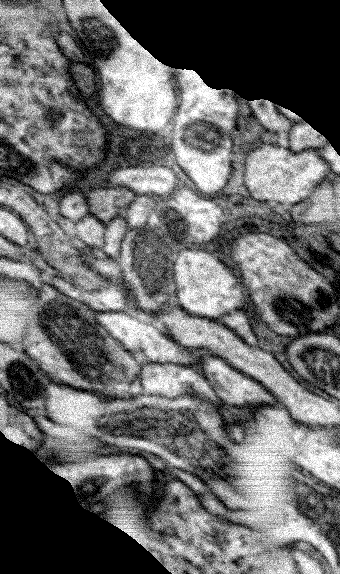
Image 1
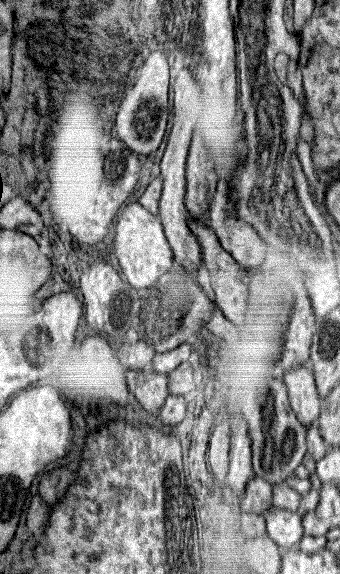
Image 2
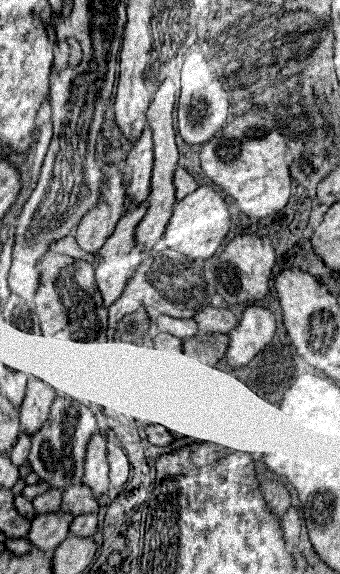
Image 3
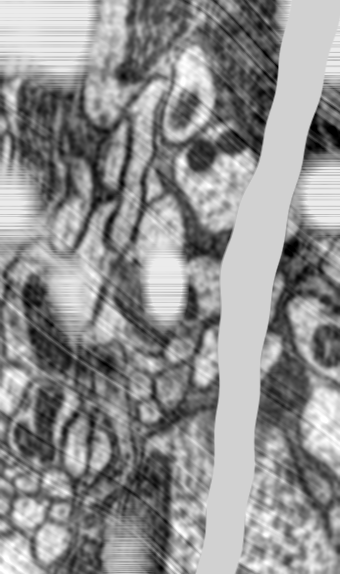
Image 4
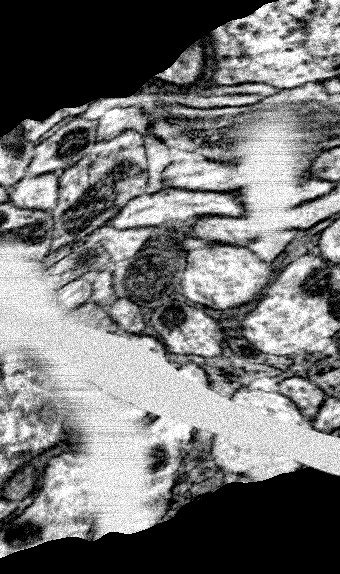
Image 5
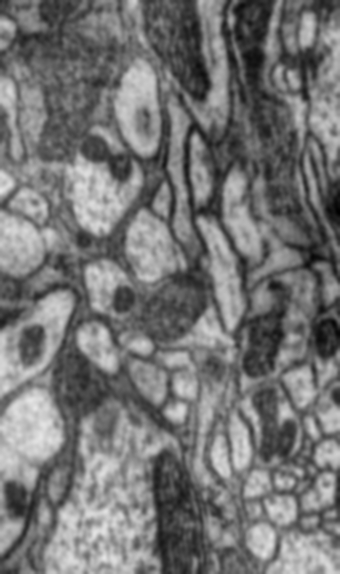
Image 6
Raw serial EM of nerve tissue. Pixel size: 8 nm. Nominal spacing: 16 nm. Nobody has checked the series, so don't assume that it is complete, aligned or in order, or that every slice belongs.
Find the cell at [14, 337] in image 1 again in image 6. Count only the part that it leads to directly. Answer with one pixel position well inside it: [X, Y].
[299, 381]

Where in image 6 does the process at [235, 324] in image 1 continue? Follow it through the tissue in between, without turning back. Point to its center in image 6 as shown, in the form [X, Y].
[161, 203]

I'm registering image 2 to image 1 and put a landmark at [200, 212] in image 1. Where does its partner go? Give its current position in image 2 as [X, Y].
[96, 292]

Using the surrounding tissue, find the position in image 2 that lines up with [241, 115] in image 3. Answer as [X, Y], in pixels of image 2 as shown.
[103, 130]

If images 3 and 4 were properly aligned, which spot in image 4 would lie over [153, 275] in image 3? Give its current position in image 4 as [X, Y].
[125, 299]

